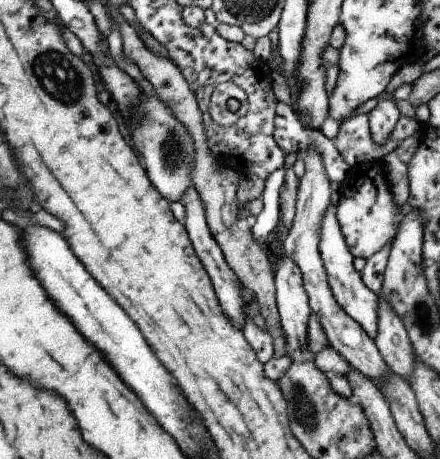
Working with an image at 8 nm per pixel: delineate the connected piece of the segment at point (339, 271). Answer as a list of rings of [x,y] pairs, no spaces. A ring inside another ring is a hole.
[[[329,204],[329,208],[327,208],[327,212],[325,212],[323,220],[321,220],[319,240],[321,243],[318,245],[318,250],[326,270],[329,288],[333,292],[335,300],[345,310],[345,313],[351,316],[367,332],[367,335],[375,341],[375,336],[377,336],[377,304],[379,304],[379,300],[377,300],[375,293],[365,287],[360,273],[353,267],[355,257],[351,255],[343,239],[343,234],[337,221],[337,205],[335,204]]]

